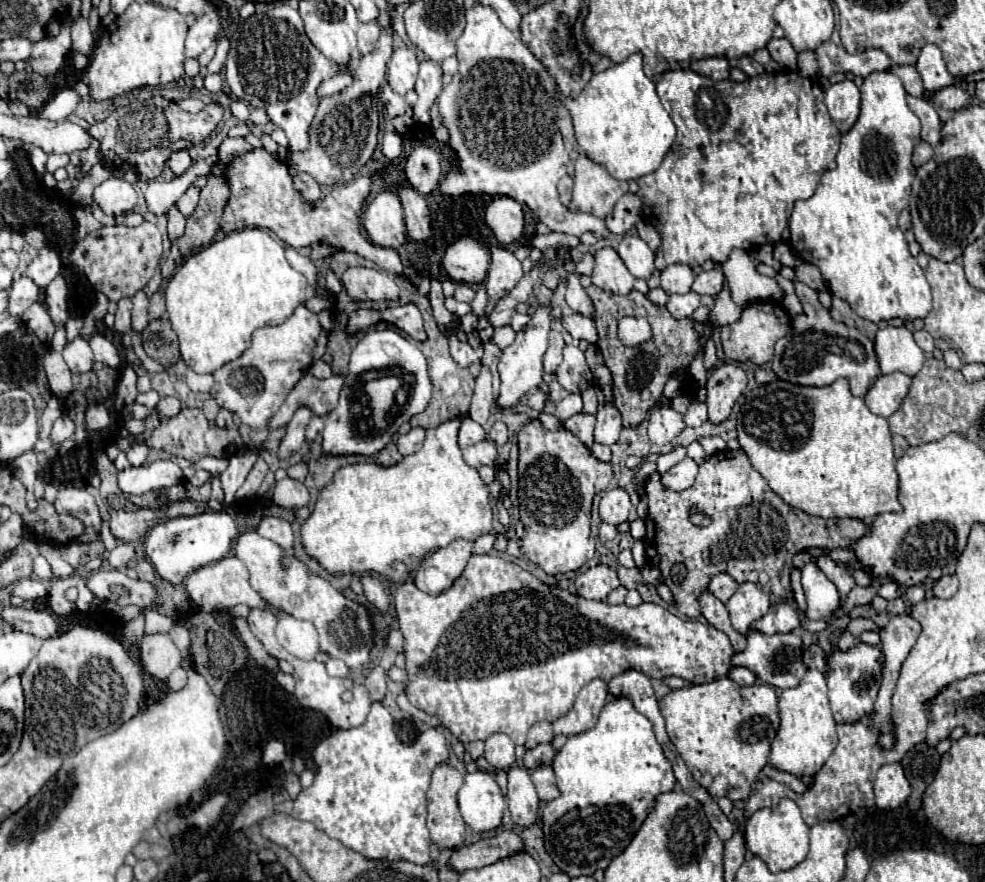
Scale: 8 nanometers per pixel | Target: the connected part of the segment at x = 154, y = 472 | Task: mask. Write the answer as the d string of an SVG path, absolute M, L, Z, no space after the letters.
M155 460L143 466L129 466L119 472L119 488L125 494L145 494L183 480L183 470L171 460Z

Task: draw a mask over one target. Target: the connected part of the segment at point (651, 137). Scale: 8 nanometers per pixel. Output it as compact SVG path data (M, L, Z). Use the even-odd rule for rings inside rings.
M641 54L593 74L585 90L573 100L567 98L565 106L573 118L579 148L591 160L605 164L617 180L637 180L655 172L675 140L675 124L661 106L655 84L643 74Z

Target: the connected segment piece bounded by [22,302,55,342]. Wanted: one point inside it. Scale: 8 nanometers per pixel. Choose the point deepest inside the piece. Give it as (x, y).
(37, 317)

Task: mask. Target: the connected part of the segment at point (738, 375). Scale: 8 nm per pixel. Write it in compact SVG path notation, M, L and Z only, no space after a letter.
M721 364L707 376L707 408L711 422L723 422L729 418L733 404L747 386L747 374L735 364Z

